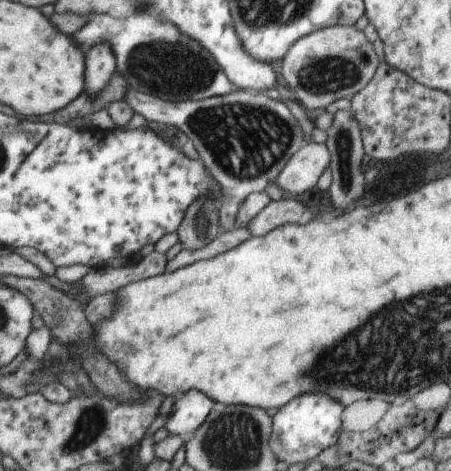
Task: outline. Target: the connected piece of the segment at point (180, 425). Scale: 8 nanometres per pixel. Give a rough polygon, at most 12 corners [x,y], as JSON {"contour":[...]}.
{"contour":[[199,391],[173,403],[162,426],[187,438],[200,427],[213,401]]}

